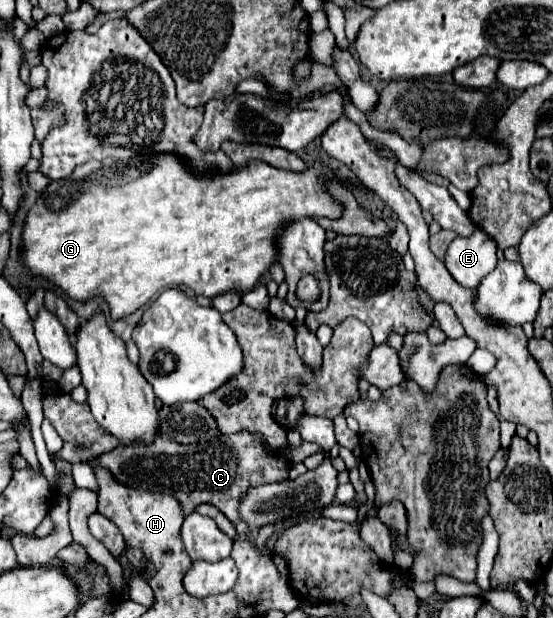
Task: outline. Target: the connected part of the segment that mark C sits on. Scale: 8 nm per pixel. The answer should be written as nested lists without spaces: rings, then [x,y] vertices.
[[[158,430],[154,442],[134,442],[134,446],[118,446],[90,464],[98,462],[112,470],[112,474],[130,488],[174,494],[180,500],[184,514],[190,514],[190,510],[204,502],[216,506],[236,526],[238,536],[250,534],[248,524],[238,512],[246,490],[268,482],[286,482],[288,470],[292,466],[278,452],[268,452],[268,444],[260,434],[248,430],[240,430],[230,436],[222,434],[206,444],[178,444]]]

